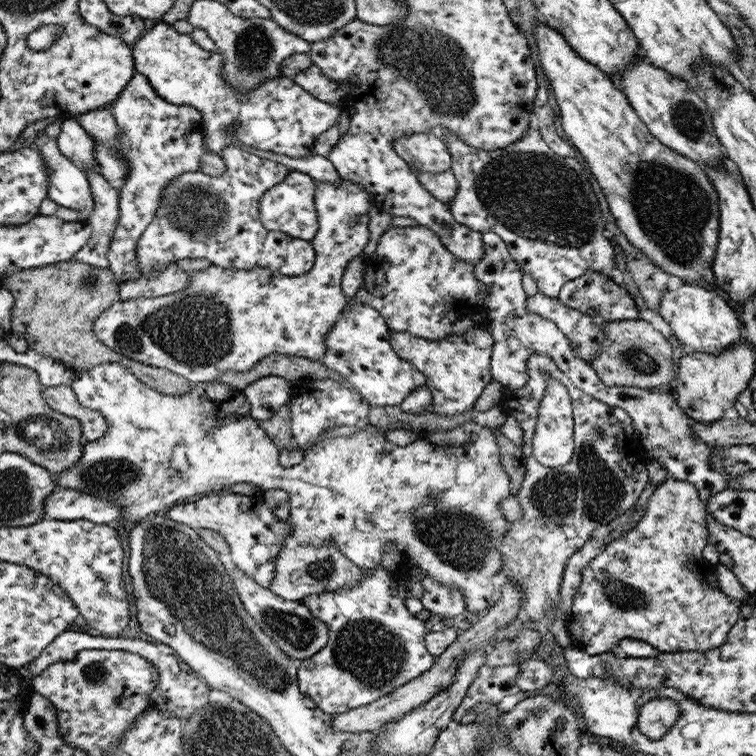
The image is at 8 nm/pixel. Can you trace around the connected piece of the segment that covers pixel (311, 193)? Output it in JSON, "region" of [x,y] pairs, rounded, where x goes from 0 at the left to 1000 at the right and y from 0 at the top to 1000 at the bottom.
{"region":[[[384,226],[373,241],[357,249],[345,262],[343,290],[349,302],[411,320],[422,303],[421,282],[417,274],[417,245],[418,238],[407,230]]]}

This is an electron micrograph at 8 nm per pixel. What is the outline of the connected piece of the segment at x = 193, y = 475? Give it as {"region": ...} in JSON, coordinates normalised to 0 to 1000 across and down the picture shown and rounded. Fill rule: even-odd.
{"region":[[[156,479],[138,480],[116,491],[104,492],[94,511],[101,529],[106,534],[110,534],[114,540],[128,542],[140,554],[142,567],[130,582],[110,586],[110,599],[99,615],[95,615],[86,623],[75,620],[69,631],[71,631],[73,638],[75,638],[79,646],[94,646],[95,648],[104,648],[111,653],[123,653],[131,659],[157,664],[157,669],[160,669],[159,689],[161,689],[163,694],[169,693],[169,690],[183,693],[193,687],[196,681],[210,680],[217,672],[226,672],[238,665],[239,661],[246,661],[246,659],[259,656],[259,653],[298,651],[307,640],[312,640],[313,638],[320,642],[324,639],[332,640],[336,643],[339,651],[343,652],[369,646],[382,653],[384,680],[380,690],[388,702],[388,706],[384,706],[386,709],[386,718],[427,721],[431,716],[442,716],[448,722],[448,726],[476,751],[497,751],[501,749],[511,722],[520,720],[526,725],[526,730],[530,730],[534,746],[541,749],[542,753],[552,749],[552,751],[557,751],[560,757],[565,757],[578,770],[604,775],[612,783],[616,806],[622,807],[622,810],[639,812],[648,804],[648,792],[653,788],[651,765],[659,757],[663,757],[665,751],[660,721],[665,717],[665,706],[669,706],[669,694],[672,694],[672,689],[667,685],[667,679],[663,673],[663,664],[676,655],[672,626],[664,616],[659,583],[655,578],[655,571],[648,565],[636,563],[628,558],[612,560],[597,569],[579,569],[561,575],[558,579],[550,582],[550,585],[540,587],[540,590],[526,590],[525,587],[513,585],[509,573],[504,574],[503,567],[495,563],[495,566],[487,566],[483,570],[474,570],[464,578],[431,578],[417,589],[414,587],[411,591],[403,594],[403,604],[397,614],[386,619],[376,619],[369,612],[370,597],[349,569],[341,565],[340,556],[331,550],[331,536],[320,515],[304,513],[304,511],[299,511],[291,505],[278,505],[250,508],[250,517],[253,520],[246,520],[246,522],[241,524],[235,524],[234,521],[212,521],[209,517],[197,513],[180,501],[167,485],[163,485]]]}

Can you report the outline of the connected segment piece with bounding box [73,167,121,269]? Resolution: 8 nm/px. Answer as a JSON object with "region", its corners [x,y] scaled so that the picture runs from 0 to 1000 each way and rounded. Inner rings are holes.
{"region":[[[119,221],[112,231],[119,242],[124,266],[116,288],[120,313],[118,320],[103,331],[97,344],[132,356],[146,354],[142,337],[157,295],[160,258],[127,224]]]}

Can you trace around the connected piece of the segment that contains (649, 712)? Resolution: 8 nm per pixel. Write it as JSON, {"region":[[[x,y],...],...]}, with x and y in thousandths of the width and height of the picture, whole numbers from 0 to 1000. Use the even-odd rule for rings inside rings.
{"region":[[[870,921],[858,926],[845,940],[843,960],[847,970],[860,979],[873,979],[881,974],[905,944],[893,926]]]}

